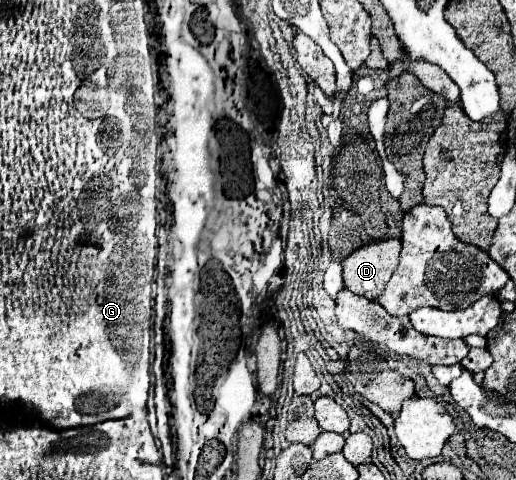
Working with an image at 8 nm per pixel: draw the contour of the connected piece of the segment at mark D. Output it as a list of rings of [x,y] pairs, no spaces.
[[[383,239],[361,247],[343,259],[343,283],[349,291],[375,299],[383,293],[395,267],[399,265],[401,241]]]

